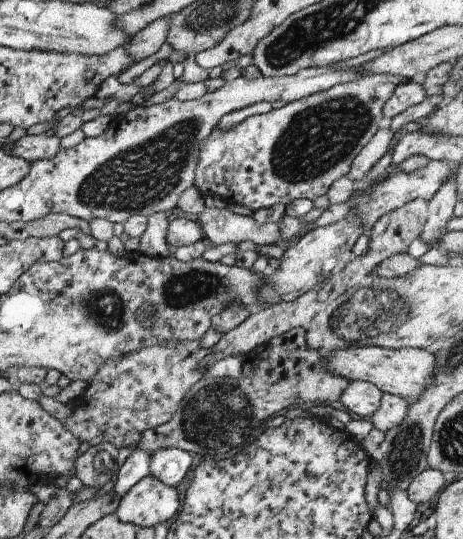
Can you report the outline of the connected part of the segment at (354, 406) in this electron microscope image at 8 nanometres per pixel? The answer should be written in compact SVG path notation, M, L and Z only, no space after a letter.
M352 380L342 392L338 406L347 410L353 417L369 418L378 409L383 391L373 383Z

